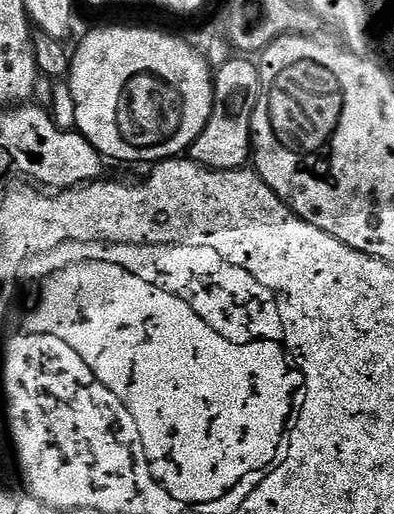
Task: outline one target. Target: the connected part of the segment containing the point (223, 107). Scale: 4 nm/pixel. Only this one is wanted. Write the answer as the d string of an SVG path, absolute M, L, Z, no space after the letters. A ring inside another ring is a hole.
M250 59L227 60L213 72L215 109L211 111L205 130L193 141L189 149L190 159L213 172L234 172L253 156L251 146L251 119L259 97L259 70Z

